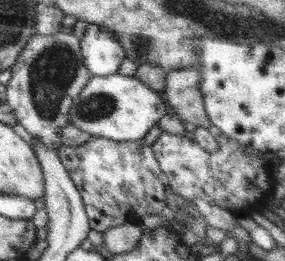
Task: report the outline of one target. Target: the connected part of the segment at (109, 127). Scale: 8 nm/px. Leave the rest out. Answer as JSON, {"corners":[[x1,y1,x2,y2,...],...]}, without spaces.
{"corners":[[113,73,107,76,92,76,74,98,69,109,70,124,92,136,114,141,136,141,144,136,166,113,168,107,161,92,150,89,139,79]]}

